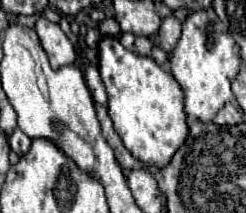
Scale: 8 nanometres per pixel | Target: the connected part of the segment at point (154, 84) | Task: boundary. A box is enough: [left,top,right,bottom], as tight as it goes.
[100,37,188,167]

